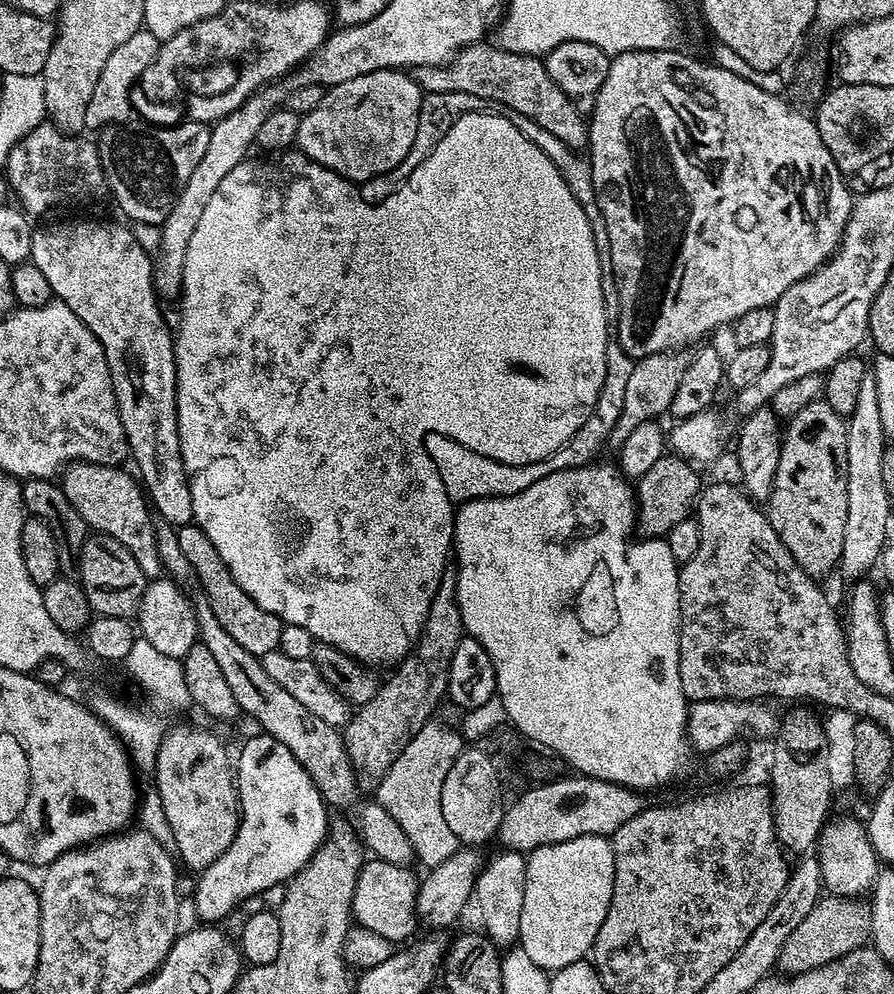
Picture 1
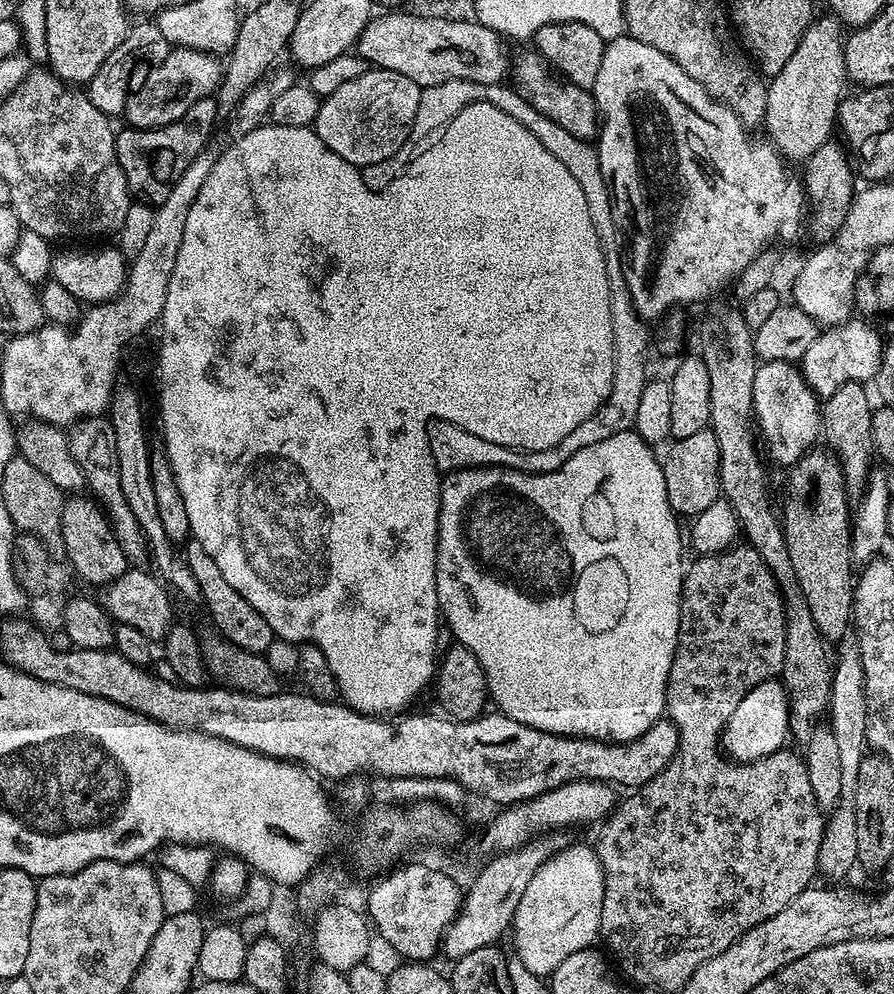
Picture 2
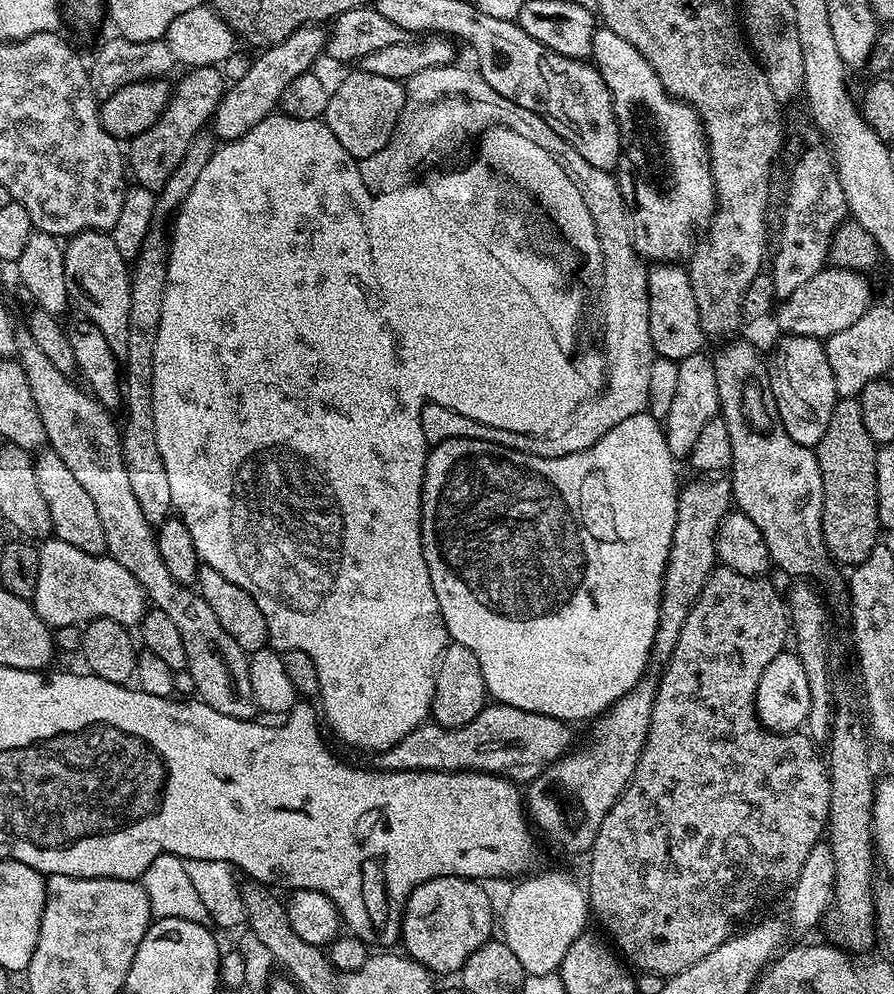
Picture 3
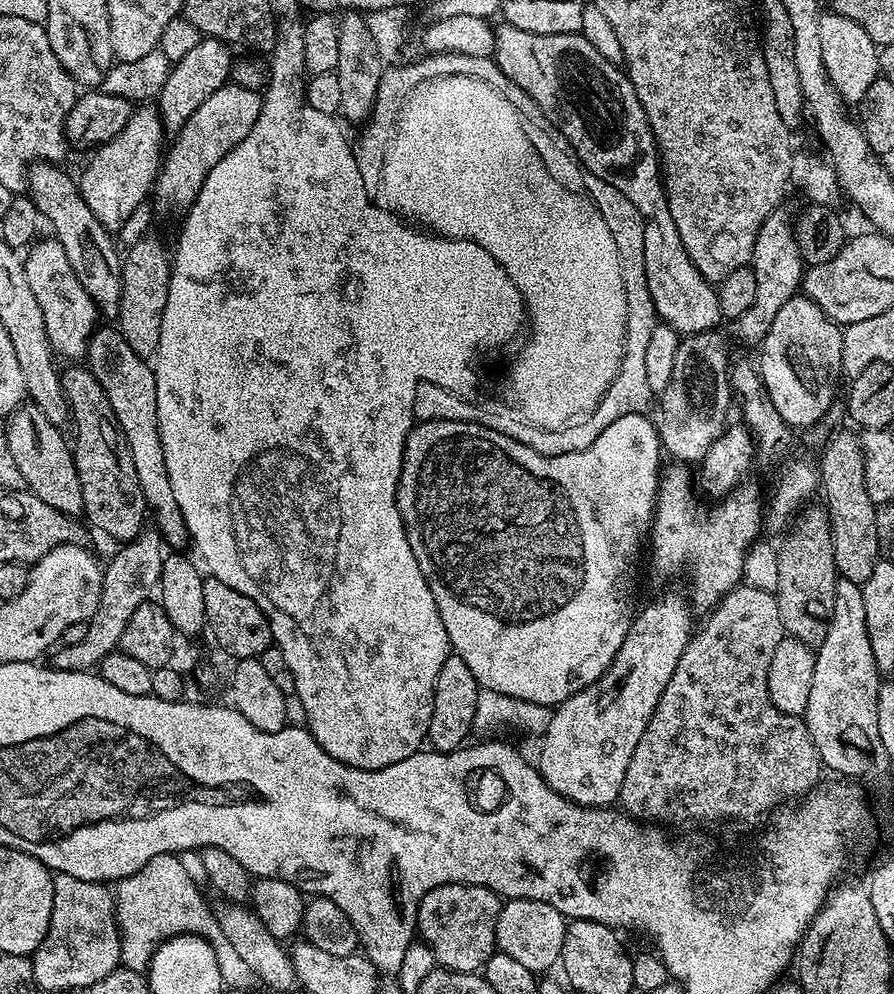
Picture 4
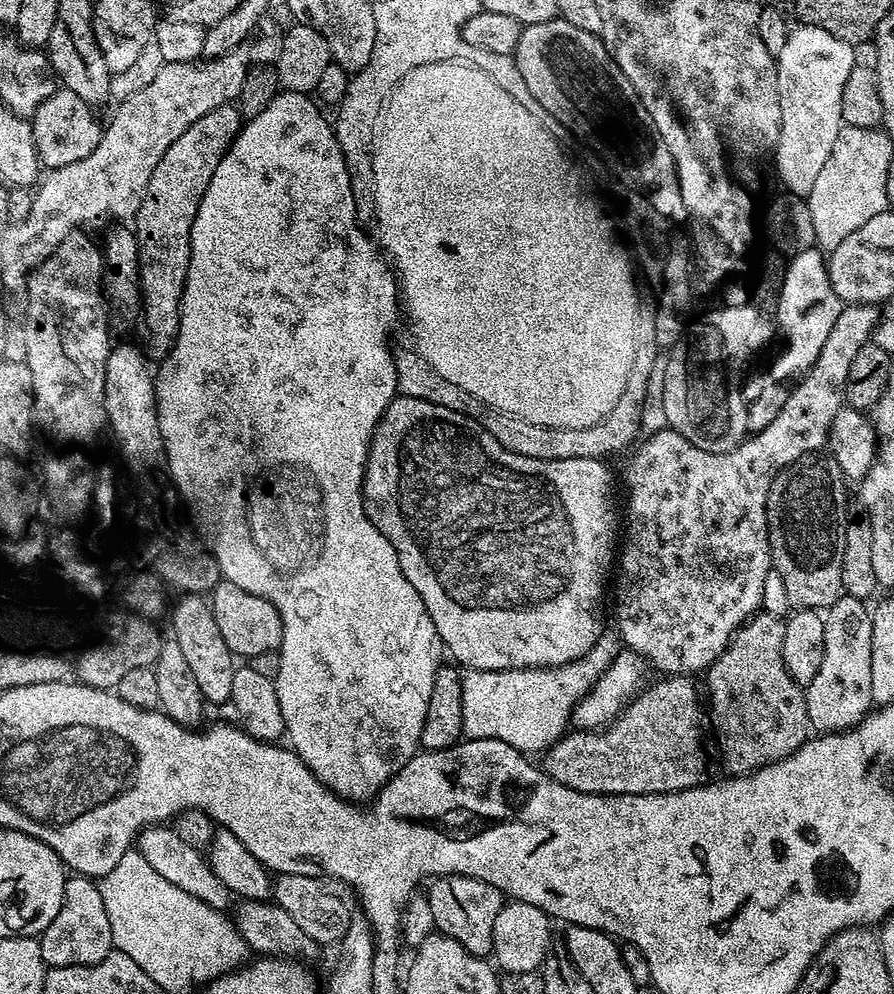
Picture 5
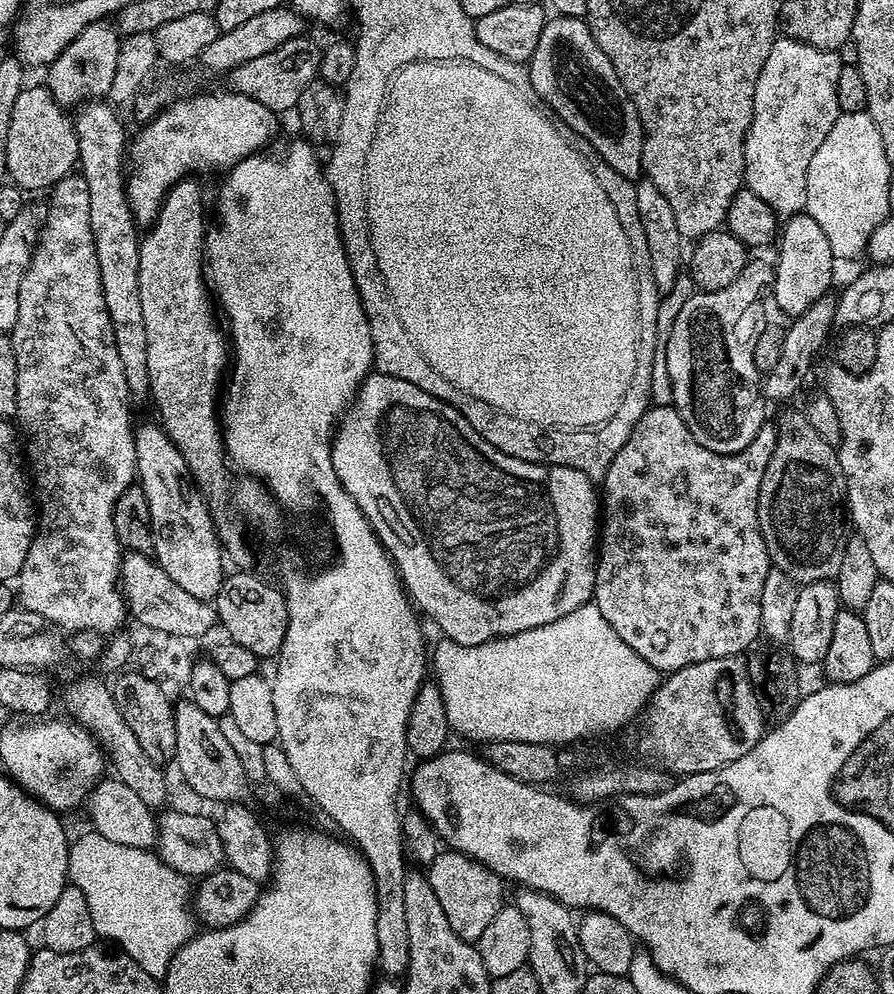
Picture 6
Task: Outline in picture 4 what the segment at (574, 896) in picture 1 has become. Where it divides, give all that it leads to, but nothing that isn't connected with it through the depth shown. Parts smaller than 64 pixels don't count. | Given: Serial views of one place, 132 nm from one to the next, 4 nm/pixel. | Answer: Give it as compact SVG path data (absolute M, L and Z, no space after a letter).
M508 900L501 907L496 923L496 946L510 958L522 962L526 970L544 974L547 968L557 967L562 954L566 918L554 906L537 900Z

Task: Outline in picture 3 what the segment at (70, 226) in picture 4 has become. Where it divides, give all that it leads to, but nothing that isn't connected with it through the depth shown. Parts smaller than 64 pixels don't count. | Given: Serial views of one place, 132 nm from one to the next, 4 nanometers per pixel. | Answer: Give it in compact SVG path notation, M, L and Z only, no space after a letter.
M107 231L80 232L71 237L63 245L64 273L68 283L69 297L84 300L79 311L89 316L106 334L106 343L115 354L116 359L123 362L127 358L130 334L130 290L132 277L130 264L118 254L118 246L114 246L111 235Z

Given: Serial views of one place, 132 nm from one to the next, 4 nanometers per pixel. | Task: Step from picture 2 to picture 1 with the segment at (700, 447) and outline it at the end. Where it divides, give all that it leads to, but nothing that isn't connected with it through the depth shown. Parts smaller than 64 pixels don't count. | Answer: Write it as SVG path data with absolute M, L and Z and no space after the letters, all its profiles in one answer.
M665 454L642 474L634 488L634 499L638 509L638 528L645 537L664 538L678 522L693 515L696 502L700 499L702 483L695 467L675 454Z

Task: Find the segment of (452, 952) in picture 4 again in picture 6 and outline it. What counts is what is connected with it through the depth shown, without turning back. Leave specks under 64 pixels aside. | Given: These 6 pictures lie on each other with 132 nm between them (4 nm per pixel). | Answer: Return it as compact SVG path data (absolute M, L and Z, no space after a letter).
M442 850L434 862L427 864L426 875L454 934L469 942L479 942L486 926L490 926L490 921L494 919L494 914L505 907L505 881L486 866L471 860L466 853L451 850Z

